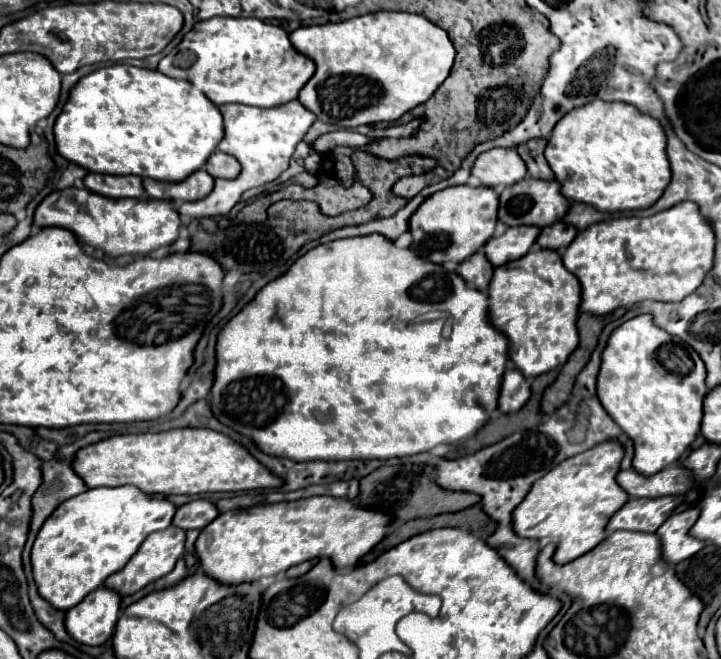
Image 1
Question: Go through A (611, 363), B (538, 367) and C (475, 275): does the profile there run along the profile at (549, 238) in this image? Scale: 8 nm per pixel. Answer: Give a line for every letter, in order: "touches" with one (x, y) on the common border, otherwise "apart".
A: apart
B: touches (548, 249)
C: apart

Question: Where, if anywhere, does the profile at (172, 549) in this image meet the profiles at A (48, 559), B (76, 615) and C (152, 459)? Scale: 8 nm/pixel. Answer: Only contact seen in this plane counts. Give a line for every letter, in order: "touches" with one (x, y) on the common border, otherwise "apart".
A: touches (136, 552)
B: touches (112, 591)
C: apart

